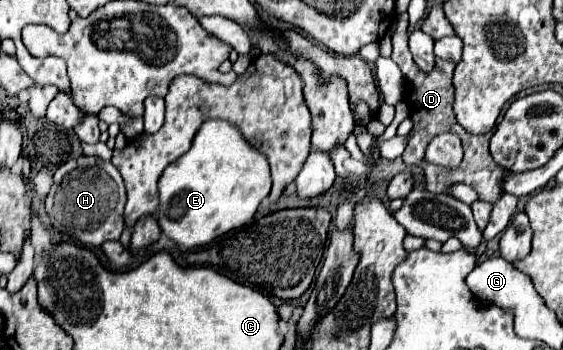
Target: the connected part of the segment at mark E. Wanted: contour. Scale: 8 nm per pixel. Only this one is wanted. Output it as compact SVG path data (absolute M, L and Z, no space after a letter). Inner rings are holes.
M210 119L210 121L204 121L204 125L200 125L190 151L164 169L158 183L160 205L158 205L156 217L164 235L172 239L180 251L202 249L208 243L212 243L216 237L250 223L258 205L270 193L270 187L272 187L272 181L270 181L270 167L268 167L266 155L258 151L252 143L248 143L242 137L242 133L228 121Z

